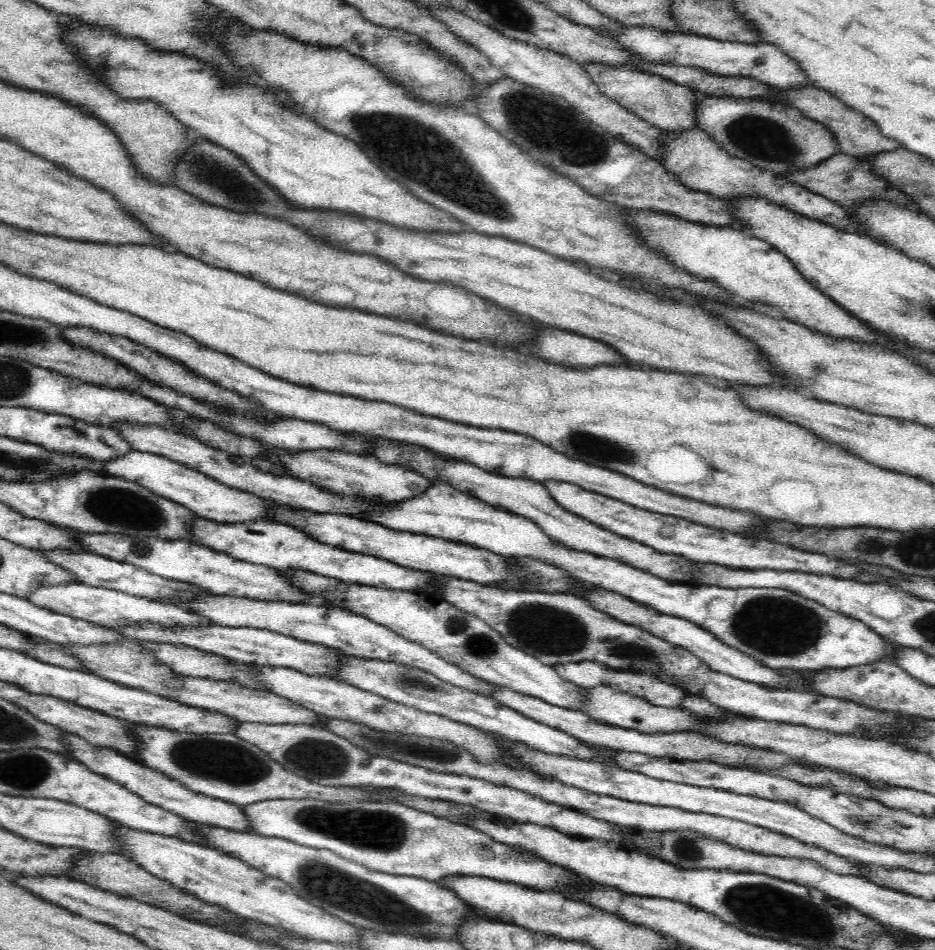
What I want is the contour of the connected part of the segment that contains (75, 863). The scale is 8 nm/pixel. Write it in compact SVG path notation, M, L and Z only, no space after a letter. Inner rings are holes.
M83 851L72 856L70 860L70 868L68 868L68 878L90 884L103 891L108 891L121 897L131 898L156 908L161 908L171 913L176 913L182 918L188 918L191 921L210 925L212 927L222 928L237 932L237 934L245 933L245 922L247 919L220 908L215 904L208 904L200 900L193 894L188 894L171 884L168 884L161 878L156 878L150 874L145 868L142 868L135 860L130 860L122 854L98 853Z

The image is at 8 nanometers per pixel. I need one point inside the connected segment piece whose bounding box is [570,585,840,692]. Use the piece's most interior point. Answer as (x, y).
(720, 657)

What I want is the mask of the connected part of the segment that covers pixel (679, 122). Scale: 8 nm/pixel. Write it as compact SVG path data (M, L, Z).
M587 63L583 66L598 92L625 109L637 114L662 131L686 131L696 125L696 97L689 87L676 84L658 74L651 74L628 65L612 67L602 63Z

